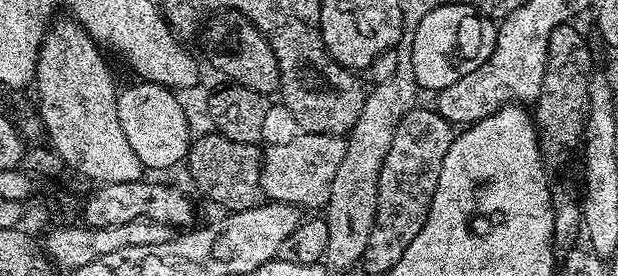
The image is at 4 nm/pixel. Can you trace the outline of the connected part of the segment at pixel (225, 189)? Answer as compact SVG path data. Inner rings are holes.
M209 131L203 137L195 136L190 142L190 151L186 155L185 168L190 168L190 177L194 185L214 205L219 205L222 211L235 213L236 211L248 211L252 207L263 204L262 191L262 154L263 150L258 145L248 143L236 143L228 139L222 133Z

